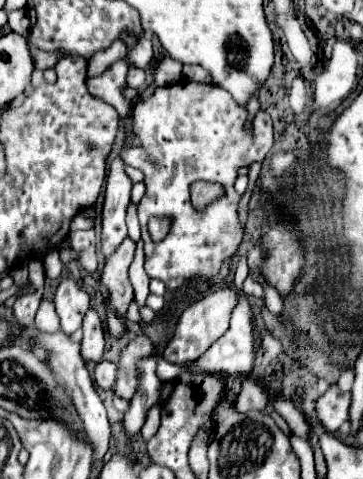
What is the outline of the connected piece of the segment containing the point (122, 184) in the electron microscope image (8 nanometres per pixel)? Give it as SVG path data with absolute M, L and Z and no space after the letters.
M121 153L109 165L109 177L105 187L105 201L103 201L103 235L101 235L101 251L103 255L111 255L115 247L127 237L125 227L125 211L131 201L131 187L133 181L125 173L125 161Z

